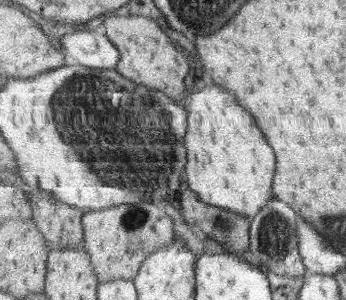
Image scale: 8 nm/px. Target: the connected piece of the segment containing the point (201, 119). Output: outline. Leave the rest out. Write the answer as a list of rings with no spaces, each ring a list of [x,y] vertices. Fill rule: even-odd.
[[[203,81],[202,89],[198,89],[187,98],[188,132],[186,145],[188,153],[188,182],[190,188],[196,191],[202,202],[237,212],[254,218],[274,196],[268,197],[275,188],[276,156],[272,146],[266,142],[266,136],[260,132],[254,116],[240,106],[238,98],[224,90],[223,86],[206,86]]]

